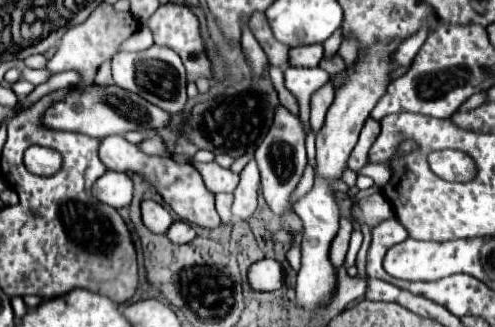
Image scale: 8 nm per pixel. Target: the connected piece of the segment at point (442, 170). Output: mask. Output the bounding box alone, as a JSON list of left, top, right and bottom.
[427,150,477,182]

